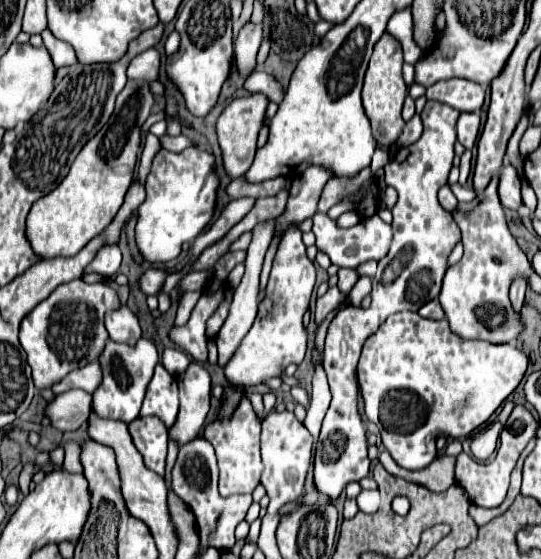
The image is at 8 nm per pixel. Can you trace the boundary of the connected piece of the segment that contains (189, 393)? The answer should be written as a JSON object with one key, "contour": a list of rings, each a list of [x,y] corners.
{"contour":[[[192,361],[188,369],[178,375],[178,387],[180,413],[176,425],[170,429],[170,439],[184,445],[184,441],[192,441],[200,435],[210,411],[210,375],[202,365]]]}

